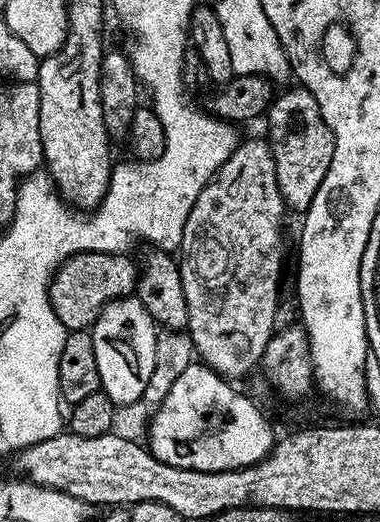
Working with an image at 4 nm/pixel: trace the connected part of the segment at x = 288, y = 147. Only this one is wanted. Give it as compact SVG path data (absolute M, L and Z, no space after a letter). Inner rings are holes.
M304 88L296 89L274 97L267 111L267 141L275 160L275 180L281 198L290 211L304 212L311 208L311 200L315 200L315 192L319 192L323 176L327 176L333 155L333 133L319 112L315 96Z

